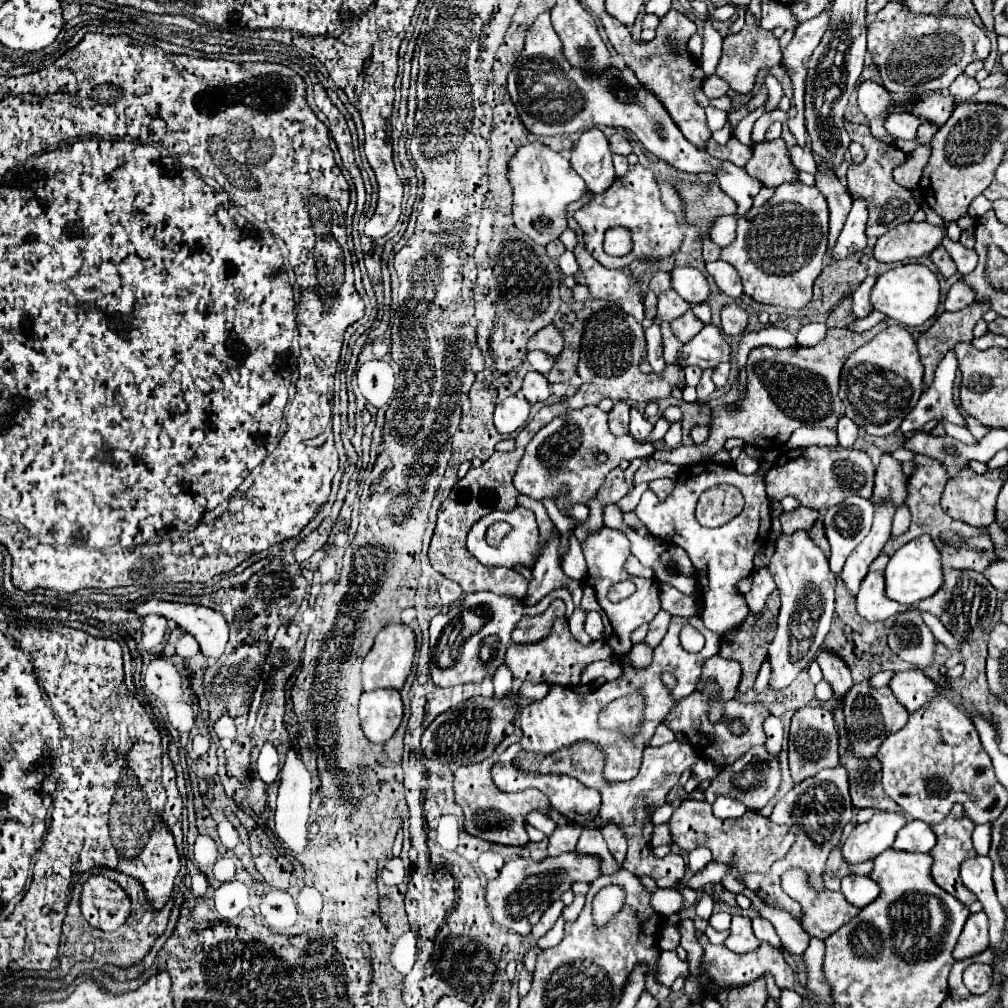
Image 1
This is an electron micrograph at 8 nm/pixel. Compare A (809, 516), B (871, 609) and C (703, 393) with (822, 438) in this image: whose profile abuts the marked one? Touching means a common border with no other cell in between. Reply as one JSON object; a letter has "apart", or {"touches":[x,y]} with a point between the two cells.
{"A":"apart","B":"apart","C":"apart"}

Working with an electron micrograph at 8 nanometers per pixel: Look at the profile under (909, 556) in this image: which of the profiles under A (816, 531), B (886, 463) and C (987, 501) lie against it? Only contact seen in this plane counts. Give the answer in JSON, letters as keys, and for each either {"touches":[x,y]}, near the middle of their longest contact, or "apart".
{"A":"apart","B":"apart","C":"apart"}

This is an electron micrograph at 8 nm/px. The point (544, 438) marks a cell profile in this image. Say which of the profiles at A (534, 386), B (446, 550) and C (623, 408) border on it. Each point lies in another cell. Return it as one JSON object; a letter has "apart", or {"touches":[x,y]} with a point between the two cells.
{"A":"apart","B":{"touches":[523,453]},"C":{"touches":[610,428]}}

